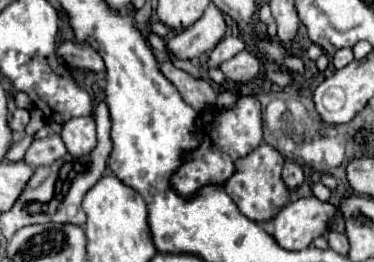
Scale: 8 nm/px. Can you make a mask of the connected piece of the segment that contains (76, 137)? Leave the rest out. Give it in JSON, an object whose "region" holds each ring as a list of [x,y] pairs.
{"region":[[[93,116],[85,118],[73,118],[63,126],[61,138],[73,156],[85,156],[97,146],[95,138],[95,120]]]}

